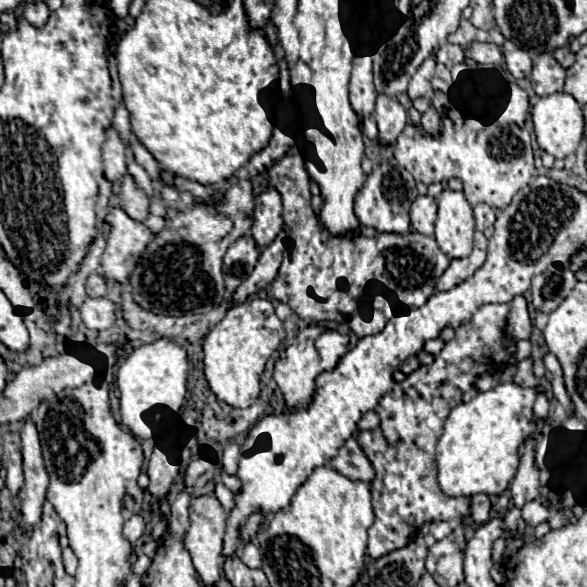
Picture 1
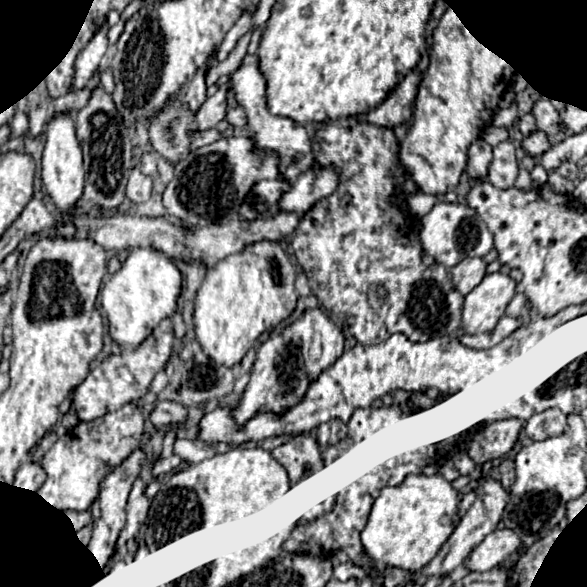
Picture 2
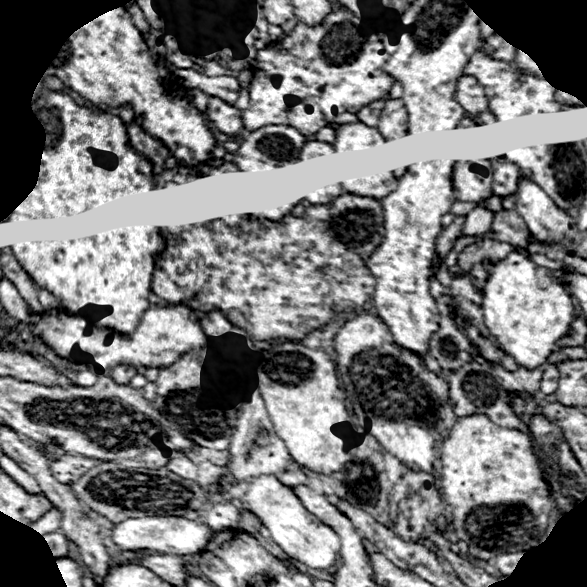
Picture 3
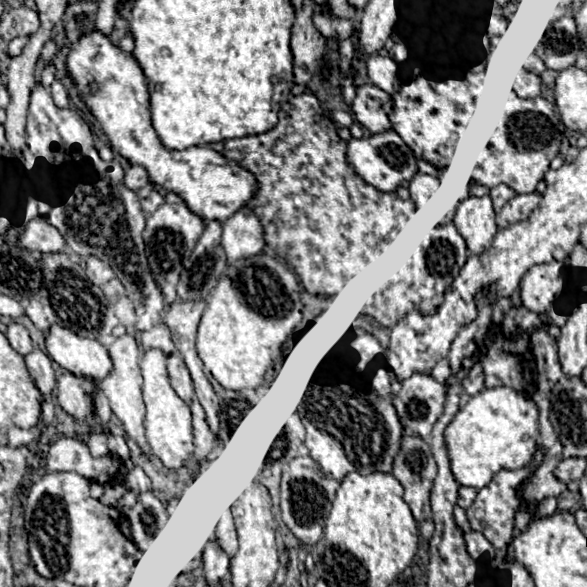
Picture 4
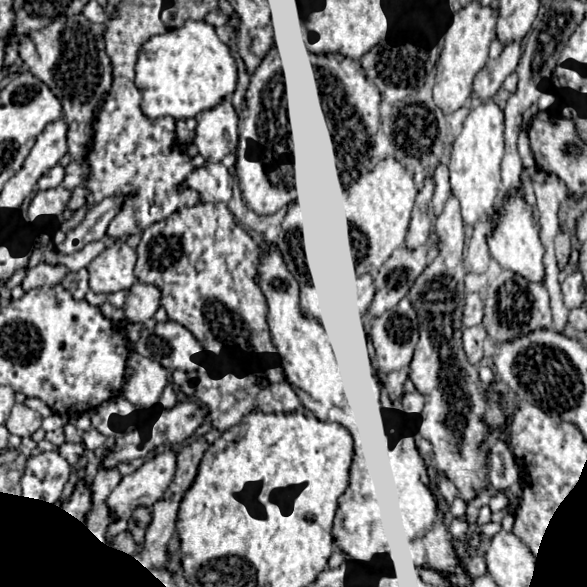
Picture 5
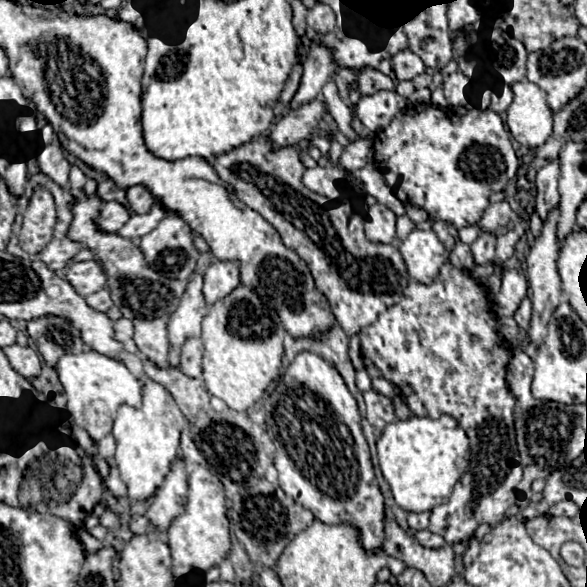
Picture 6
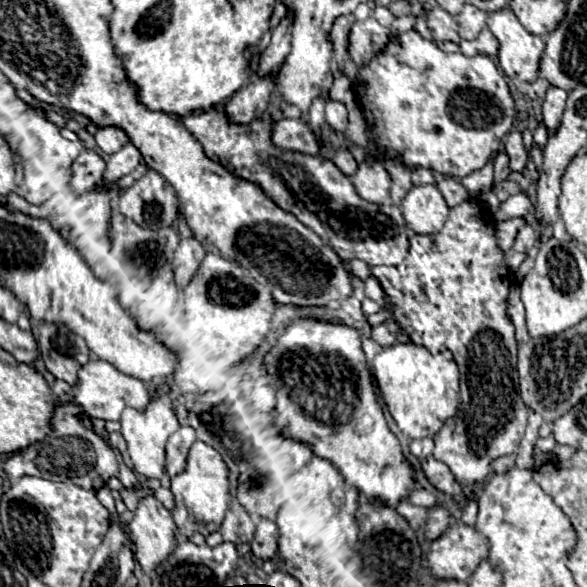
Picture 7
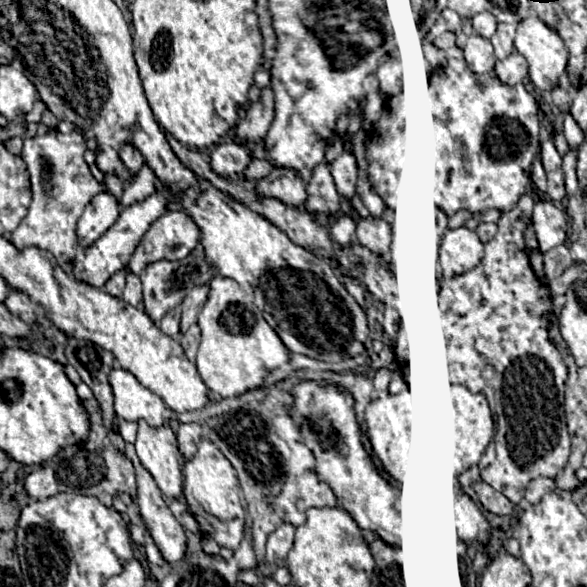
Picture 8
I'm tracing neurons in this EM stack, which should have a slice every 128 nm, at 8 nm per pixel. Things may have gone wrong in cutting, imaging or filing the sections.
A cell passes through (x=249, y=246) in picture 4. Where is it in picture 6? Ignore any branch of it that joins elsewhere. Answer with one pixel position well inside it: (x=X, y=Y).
(x=222, y=278)

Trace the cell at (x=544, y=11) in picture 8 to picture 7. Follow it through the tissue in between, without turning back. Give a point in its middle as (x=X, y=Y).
(x=542, y=11)

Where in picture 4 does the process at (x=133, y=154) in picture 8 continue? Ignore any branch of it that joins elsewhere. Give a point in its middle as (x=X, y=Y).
(x=151, y=204)

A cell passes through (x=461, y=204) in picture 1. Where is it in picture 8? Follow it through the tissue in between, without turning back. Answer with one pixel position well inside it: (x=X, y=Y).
(x=461, y=251)

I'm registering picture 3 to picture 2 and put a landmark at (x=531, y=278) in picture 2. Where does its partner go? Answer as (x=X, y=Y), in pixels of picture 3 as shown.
(x=349, y=97)

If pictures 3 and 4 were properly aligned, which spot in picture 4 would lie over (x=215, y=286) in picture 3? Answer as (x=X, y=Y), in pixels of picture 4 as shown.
(x=285, y=186)

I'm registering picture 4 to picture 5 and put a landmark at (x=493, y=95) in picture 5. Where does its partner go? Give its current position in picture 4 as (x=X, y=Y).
(x=178, y=482)

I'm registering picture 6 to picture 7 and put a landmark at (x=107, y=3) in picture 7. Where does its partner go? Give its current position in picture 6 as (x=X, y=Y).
(x=141, y=41)

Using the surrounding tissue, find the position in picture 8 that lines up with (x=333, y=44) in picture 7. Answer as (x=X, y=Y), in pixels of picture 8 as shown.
(x=350, y=89)

